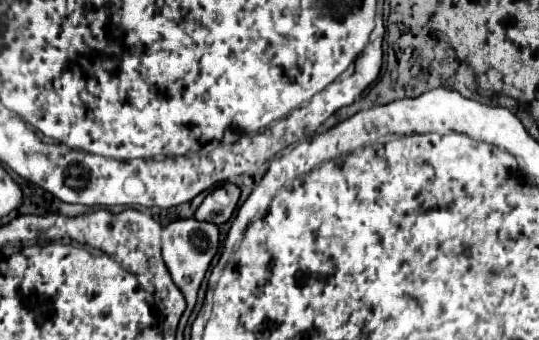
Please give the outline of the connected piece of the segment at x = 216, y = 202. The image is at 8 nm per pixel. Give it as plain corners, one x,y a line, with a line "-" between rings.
227,183
227,185
217,187
199,205
199,209
195,211
195,219
197,221
209,221
215,225
227,223
235,211
235,207
237,207
239,195
241,195
241,189
237,185

